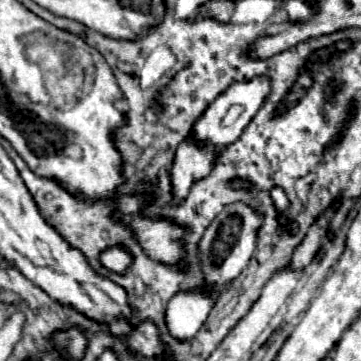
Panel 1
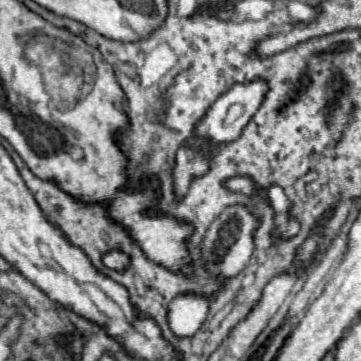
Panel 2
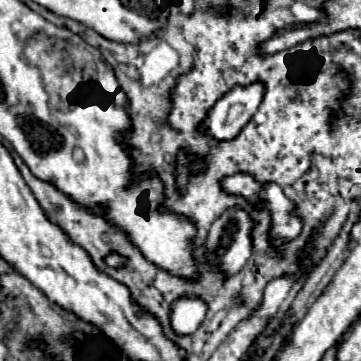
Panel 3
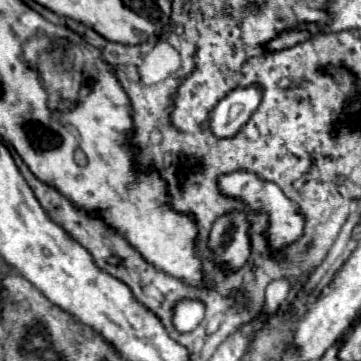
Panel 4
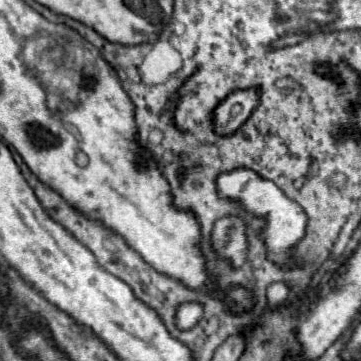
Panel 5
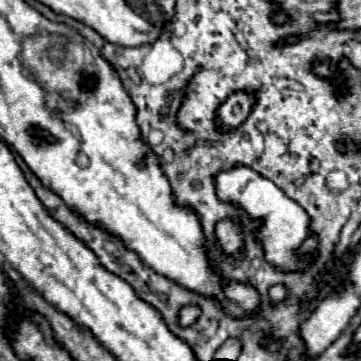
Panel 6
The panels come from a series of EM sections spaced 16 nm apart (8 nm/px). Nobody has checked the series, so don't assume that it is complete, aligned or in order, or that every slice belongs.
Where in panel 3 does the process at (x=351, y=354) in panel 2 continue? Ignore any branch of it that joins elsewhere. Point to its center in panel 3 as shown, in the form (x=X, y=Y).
(x=353, y=352)

